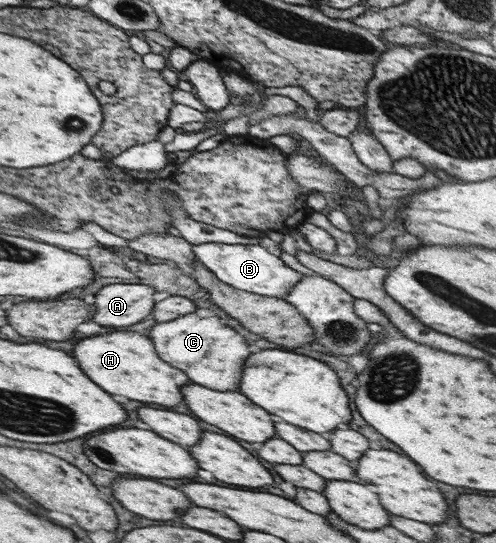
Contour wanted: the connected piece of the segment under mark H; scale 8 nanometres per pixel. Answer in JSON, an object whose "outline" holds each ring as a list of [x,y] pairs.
{"outline":[[[113,331],[105,335],[85,337],[77,345],[73,345],[73,357],[83,365],[83,371],[91,381],[97,385],[103,385],[107,393],[111,395],[123,395],[131,401],[143,401],[143,403],[159,403],[159,405],[181,405],[183,397],[179,387],[189,385],[189,377],[161,361],[155,353],[153,343],[133,331]]]}

